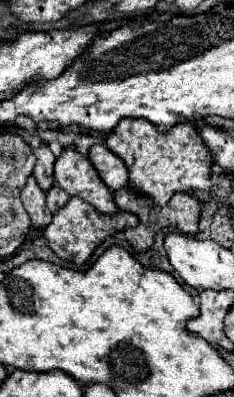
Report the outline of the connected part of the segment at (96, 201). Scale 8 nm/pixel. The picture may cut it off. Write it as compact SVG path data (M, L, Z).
M67 147L61 157L55 161L55 181L73 197L81 197L93 205L101 215L117 213L111 191L101 185L101 177L93 169L91 161L77 153L73 147Z

